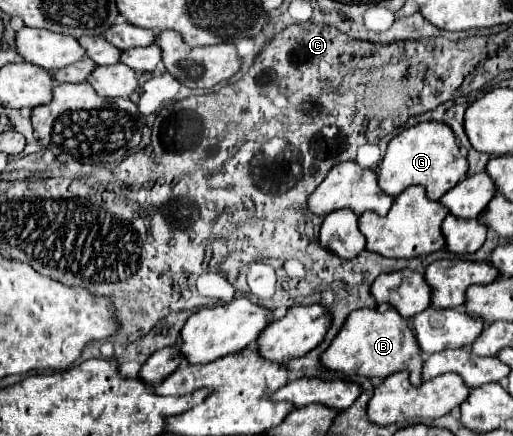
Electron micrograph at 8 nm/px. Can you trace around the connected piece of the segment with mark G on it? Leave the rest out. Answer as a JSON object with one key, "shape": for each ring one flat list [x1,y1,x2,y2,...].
{"shape":[[430,121,404,129,388,143,378,173,378,185,390,197,400,195,410,185,422,185,426,189,426,197,436,201,446,191,450,191,462,177,466,177,466,171,468,171,468,161,466,157,460,155,452,129,444,123]]}

